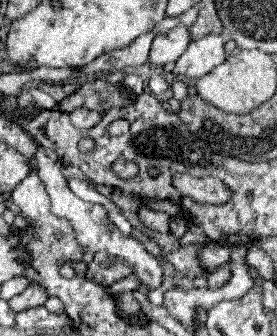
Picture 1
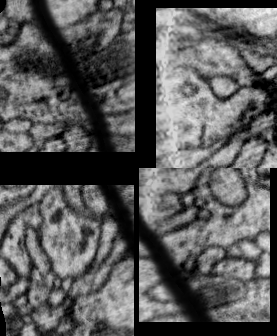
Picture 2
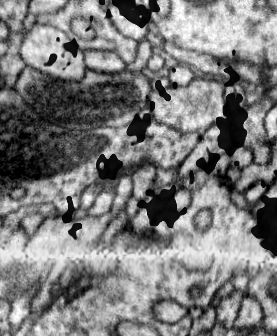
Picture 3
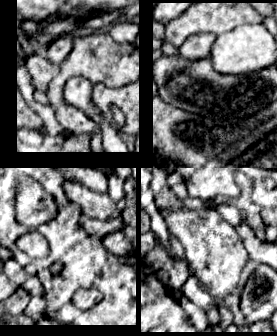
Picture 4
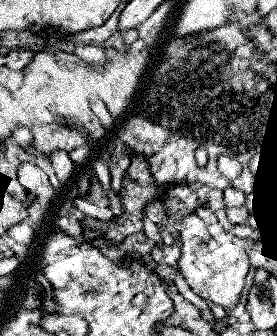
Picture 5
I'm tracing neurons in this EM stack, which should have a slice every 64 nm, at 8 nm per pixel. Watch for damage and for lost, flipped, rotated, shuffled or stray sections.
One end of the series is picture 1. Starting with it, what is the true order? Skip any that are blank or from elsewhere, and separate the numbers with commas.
1, 2, 5, 4, 3

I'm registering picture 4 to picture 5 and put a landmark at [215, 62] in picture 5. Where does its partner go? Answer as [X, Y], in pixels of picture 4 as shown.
[261, 96]

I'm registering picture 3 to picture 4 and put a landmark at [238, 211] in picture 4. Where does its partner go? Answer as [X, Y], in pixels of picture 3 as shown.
[25, 222]

